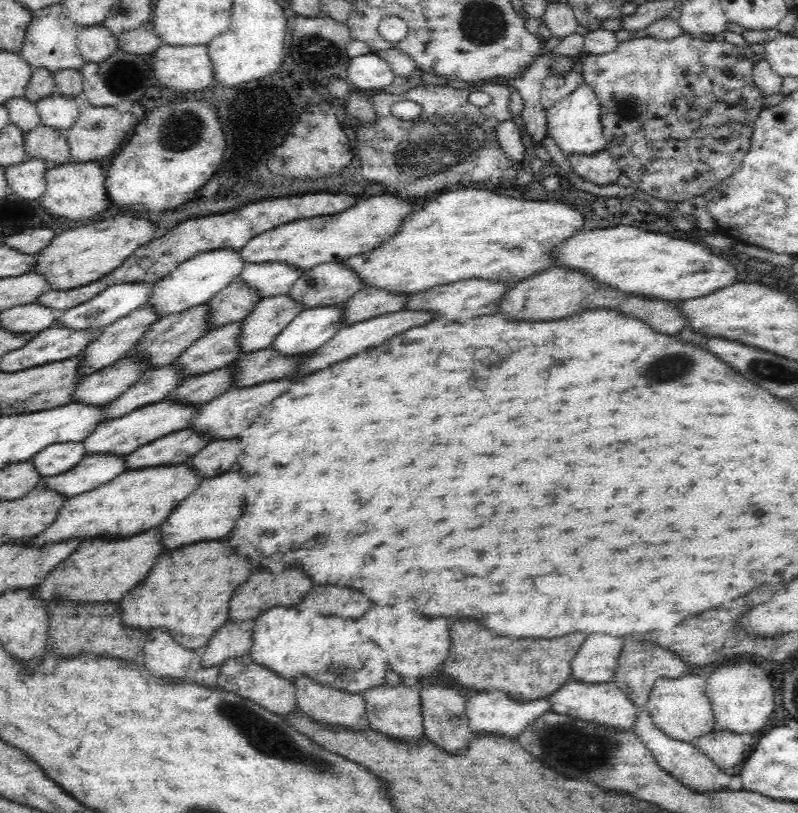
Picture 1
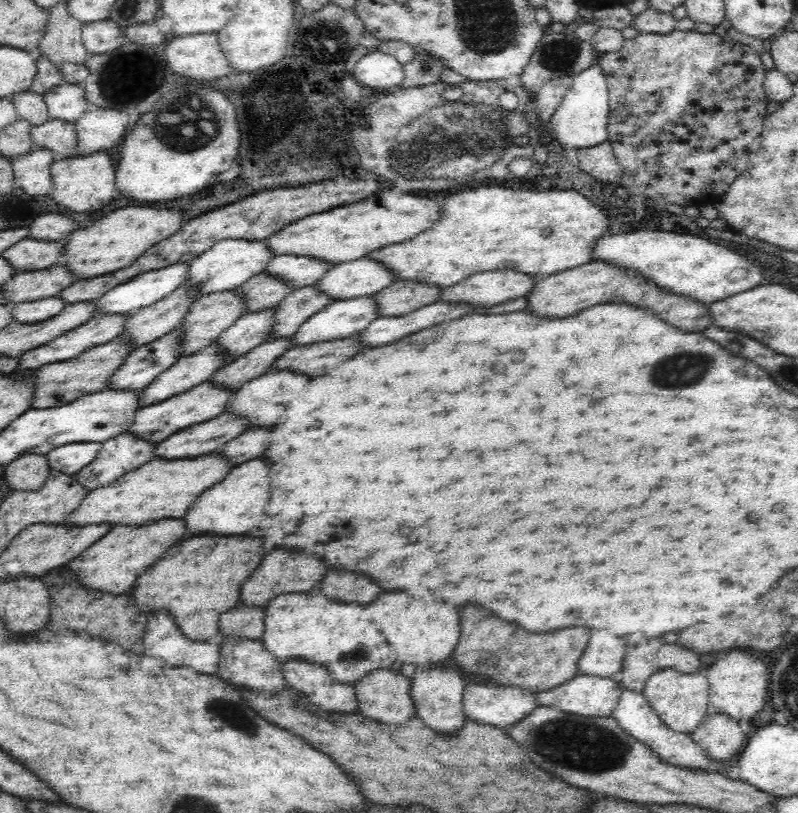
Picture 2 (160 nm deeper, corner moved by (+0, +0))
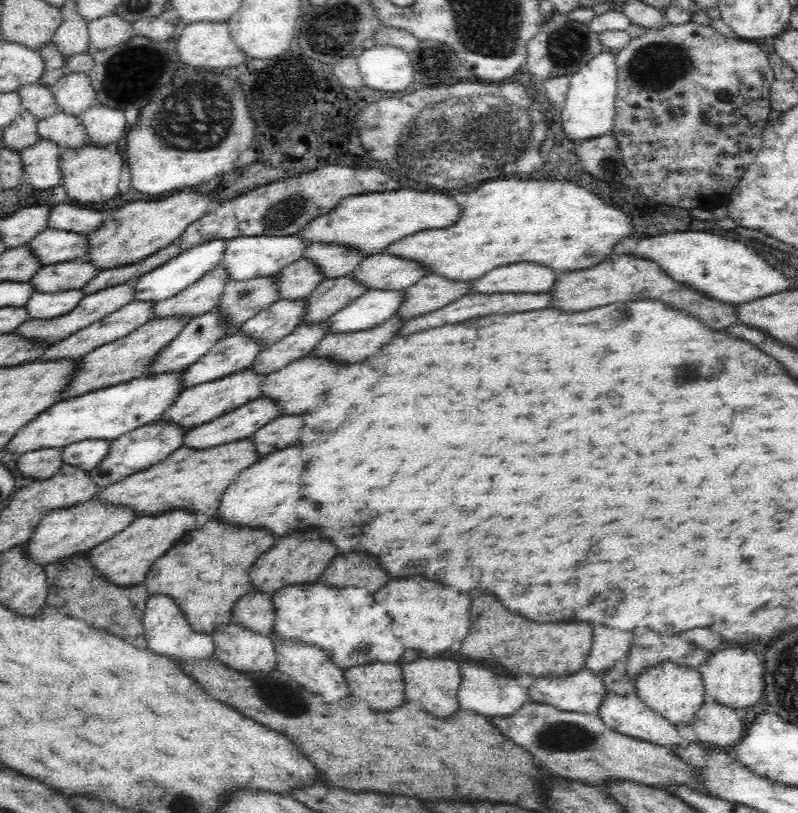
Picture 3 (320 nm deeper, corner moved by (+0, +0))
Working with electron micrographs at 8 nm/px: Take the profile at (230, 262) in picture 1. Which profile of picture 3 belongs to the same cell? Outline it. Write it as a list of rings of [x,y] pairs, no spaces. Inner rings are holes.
[[[298,234],[292,236],[239,236],[227,242],[221,264],[227,270],[231,281],[275,276],[285,266],[290,266],[302,258],[310,244],[312,242],[307,242]]]

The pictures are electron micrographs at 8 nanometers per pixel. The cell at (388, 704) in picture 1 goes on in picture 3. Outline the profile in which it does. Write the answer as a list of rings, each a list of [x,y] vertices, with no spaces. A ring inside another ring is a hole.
[[[370,662],[343,669],[350,692],[364,698],[372,710],[392,710],[404,704],[404,680],[397,663]]]

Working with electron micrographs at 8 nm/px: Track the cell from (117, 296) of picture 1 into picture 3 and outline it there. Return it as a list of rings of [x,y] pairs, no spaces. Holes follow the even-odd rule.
[[[218,238],[218,240],[204,242],[200,246],[184,250],[184,252],[177,254],[162,266],[152,270],[152,272],[142,275],[135,280],[135,300],[157,303],[176,296],[176,294],[188,288],[194,281],[202,278],[204,274],[221,264],[228,241],[224,238]]]

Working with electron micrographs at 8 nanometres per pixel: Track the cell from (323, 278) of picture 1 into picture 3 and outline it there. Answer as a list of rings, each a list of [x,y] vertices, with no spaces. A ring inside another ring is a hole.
[[[372,255],[361,262],[351,275],[374,290],[405,290],[430,273],[432,272],[415,260],[401,256]]]

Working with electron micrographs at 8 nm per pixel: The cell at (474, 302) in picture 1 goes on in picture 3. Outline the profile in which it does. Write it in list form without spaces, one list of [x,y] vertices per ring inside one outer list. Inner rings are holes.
[[[518,262],[512,266],[502,266],[486,276],[471,283],[471,292],[492,294],[492,292],[548,292],[556,282],[554,272],[540,264],[532,262]]]

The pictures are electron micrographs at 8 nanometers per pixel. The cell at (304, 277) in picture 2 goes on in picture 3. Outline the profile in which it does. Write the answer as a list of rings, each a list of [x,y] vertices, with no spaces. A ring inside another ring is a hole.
[[[316,242],[307,246],[304,257],[309,258],[327,278],[340,278],[351,274],[361,262],[372,255],[390,255],[387,248],[382,248],[376,254],[361,254],[353,248],[348,248],[337,242]]]

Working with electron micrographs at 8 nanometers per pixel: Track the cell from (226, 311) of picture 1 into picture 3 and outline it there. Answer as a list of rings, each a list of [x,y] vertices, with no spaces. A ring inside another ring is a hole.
[[[299,258],[290,266],[285,266],[277,274],[279,293],[282,299],[305,298],[325,281],[327,276],[309,258]]]

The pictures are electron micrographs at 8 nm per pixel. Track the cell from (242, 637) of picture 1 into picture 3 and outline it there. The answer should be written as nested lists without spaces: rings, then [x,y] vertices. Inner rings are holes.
[[[253,587],[248,594],[241,596],[234,606],[233,622],[243,624],[266,637],[273,634],[275,620],[273,595],[270,592],[262,592],[259,588]]]

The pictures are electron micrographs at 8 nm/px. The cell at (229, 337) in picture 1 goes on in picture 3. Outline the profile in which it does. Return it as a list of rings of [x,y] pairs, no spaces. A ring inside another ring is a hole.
[[[308,297],[280,299],[244,322],[240,331],[266,346],[272,345],[306,322],[308,304]]]

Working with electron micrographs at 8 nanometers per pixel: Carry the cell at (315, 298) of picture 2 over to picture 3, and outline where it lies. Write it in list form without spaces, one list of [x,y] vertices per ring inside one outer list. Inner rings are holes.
[[[351,274],[322,281],[308,296],[306,322],[326,321],[340,309],[354,302],[372,288],[358,282]]]

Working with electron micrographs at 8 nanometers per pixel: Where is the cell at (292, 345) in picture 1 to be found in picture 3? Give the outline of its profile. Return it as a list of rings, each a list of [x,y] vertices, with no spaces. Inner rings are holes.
[[[405,290],[366,291],[327,319],[329,332],[356,332],[382,324],[399,311]]]

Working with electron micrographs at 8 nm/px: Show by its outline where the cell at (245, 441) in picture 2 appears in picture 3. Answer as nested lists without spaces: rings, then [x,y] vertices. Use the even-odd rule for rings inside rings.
[[[288,414],[276,417],[272,422],[257,430],[252,436],[258,454],[270,454],[274,450],[282,450],[298,440],[298,434],[304,426],[302,416]]]

